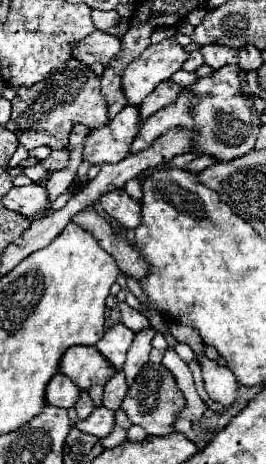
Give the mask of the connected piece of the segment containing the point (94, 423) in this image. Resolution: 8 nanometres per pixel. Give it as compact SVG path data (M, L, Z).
M98 406L98 408L94 408L94 412L92 412L92 416L88 420L78 420L76 426L80 430L86 430L88 434L94 434L98 438L104 438L104 436L108 436L112 432L112 428L116 424L114 418L116 418L116 412L114 410L104 408L104 406Z

